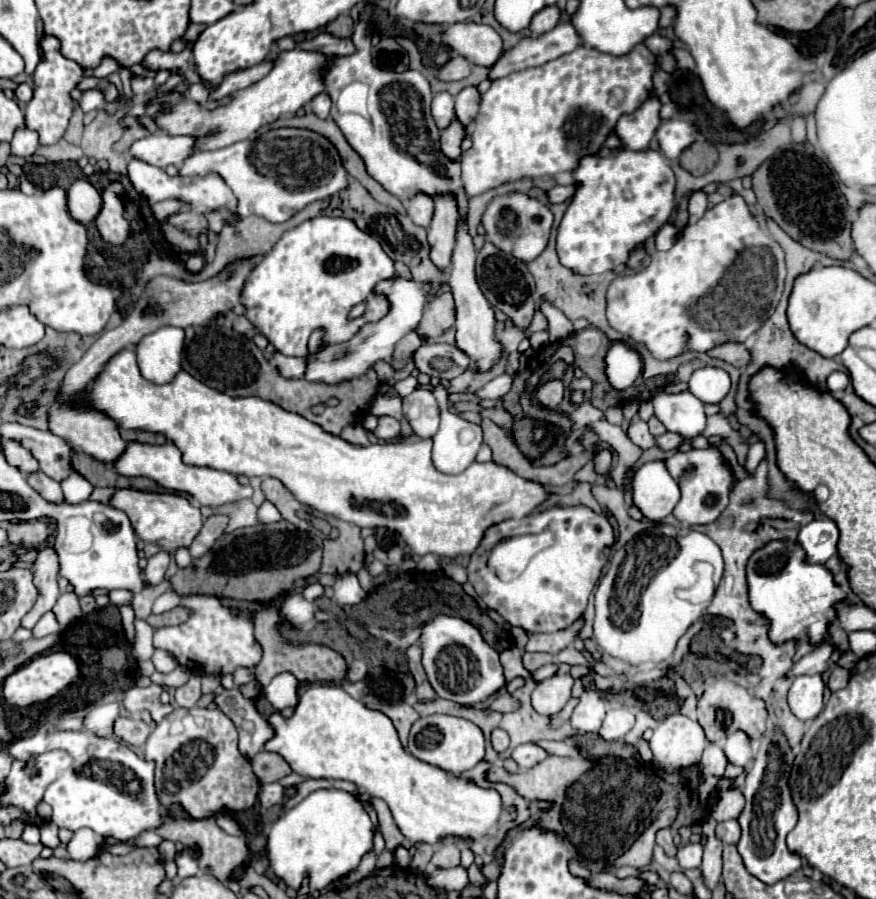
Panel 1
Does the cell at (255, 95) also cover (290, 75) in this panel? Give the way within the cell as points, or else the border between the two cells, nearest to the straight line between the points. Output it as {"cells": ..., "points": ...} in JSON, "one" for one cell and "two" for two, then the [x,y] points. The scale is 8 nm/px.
{"cells":"one","points":[[291,77]]}

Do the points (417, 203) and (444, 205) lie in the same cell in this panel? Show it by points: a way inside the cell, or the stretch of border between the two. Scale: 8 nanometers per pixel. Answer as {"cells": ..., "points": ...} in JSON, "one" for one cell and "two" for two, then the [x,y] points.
{"cells":"two","points":[[427,230],[431,226],[432,218],[434,215],[433,198]]}

